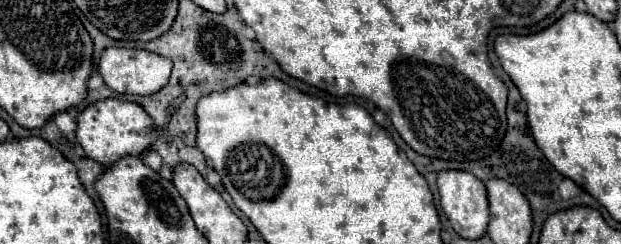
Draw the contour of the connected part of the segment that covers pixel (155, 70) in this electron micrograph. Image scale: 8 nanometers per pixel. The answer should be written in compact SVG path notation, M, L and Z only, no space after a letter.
M108 48L102 52L98 62L98 72L104 78L106 86L120 94L154 94L168 84L172 72L172 60L148 50L130 50L130 48Z

